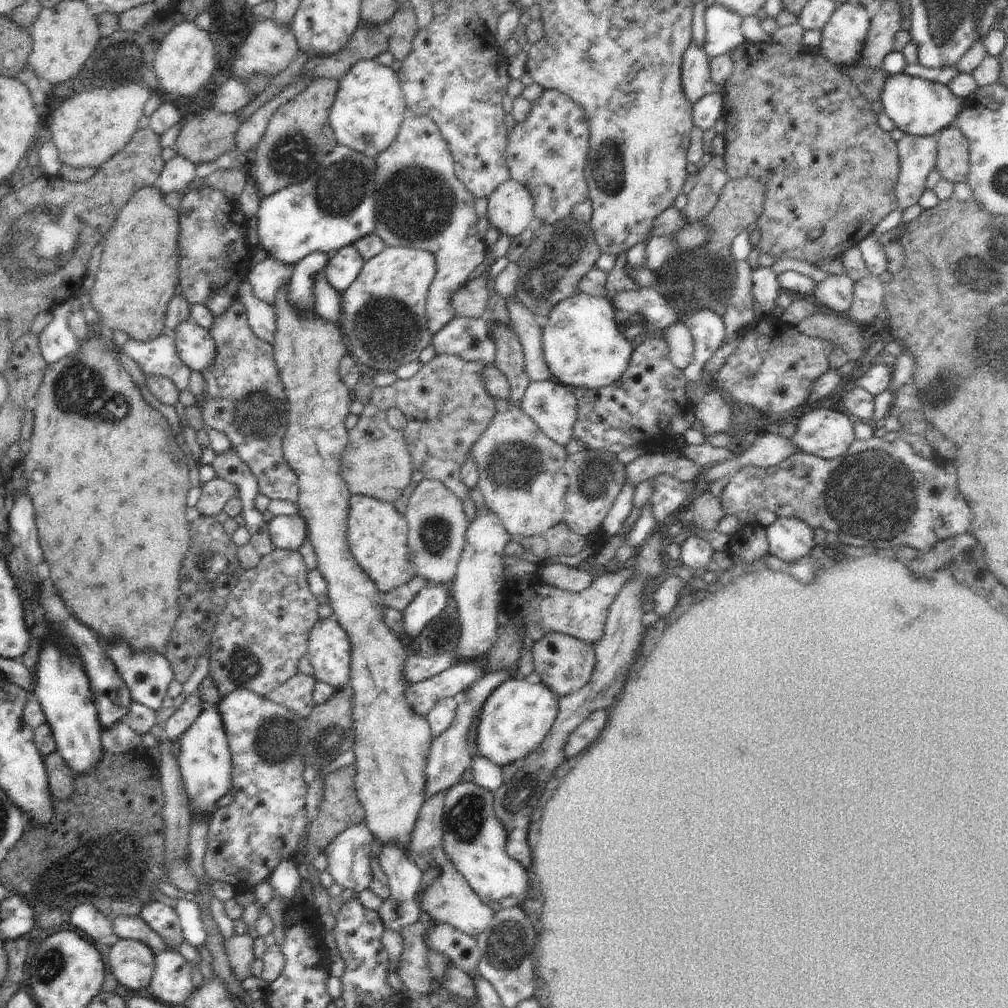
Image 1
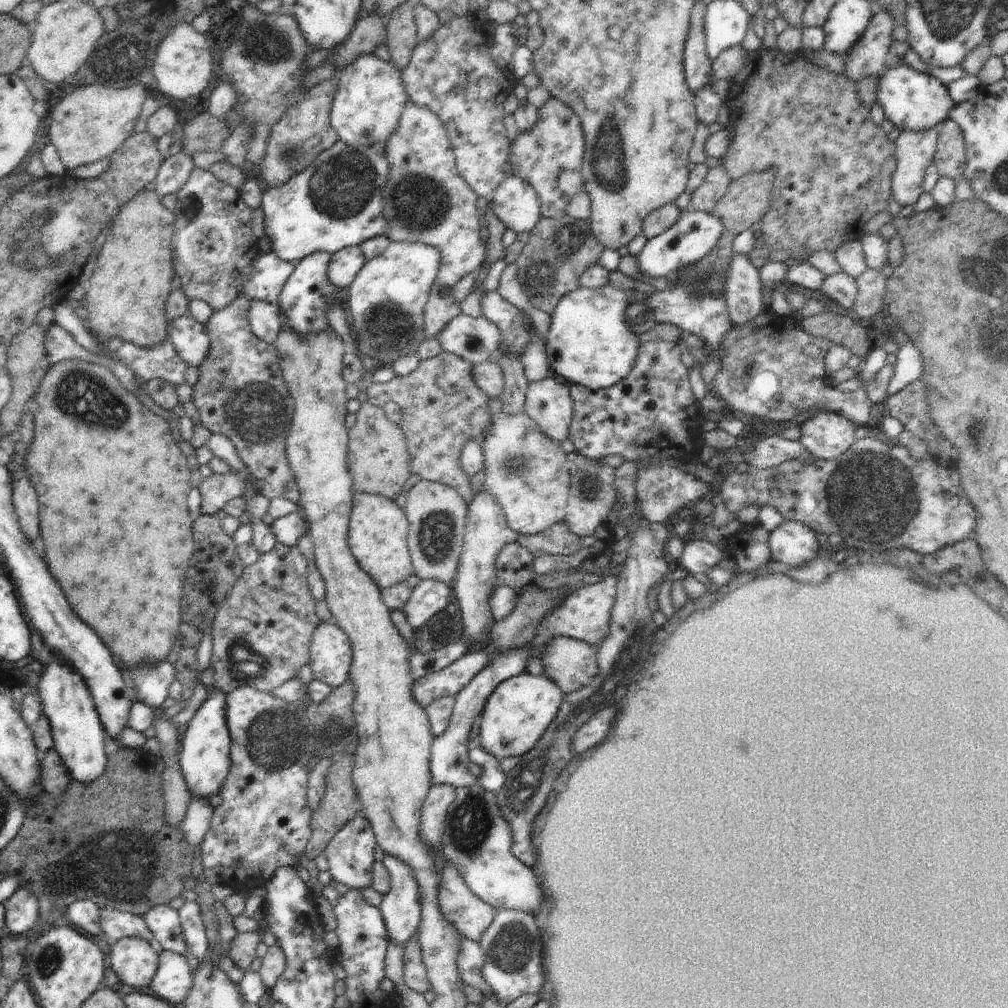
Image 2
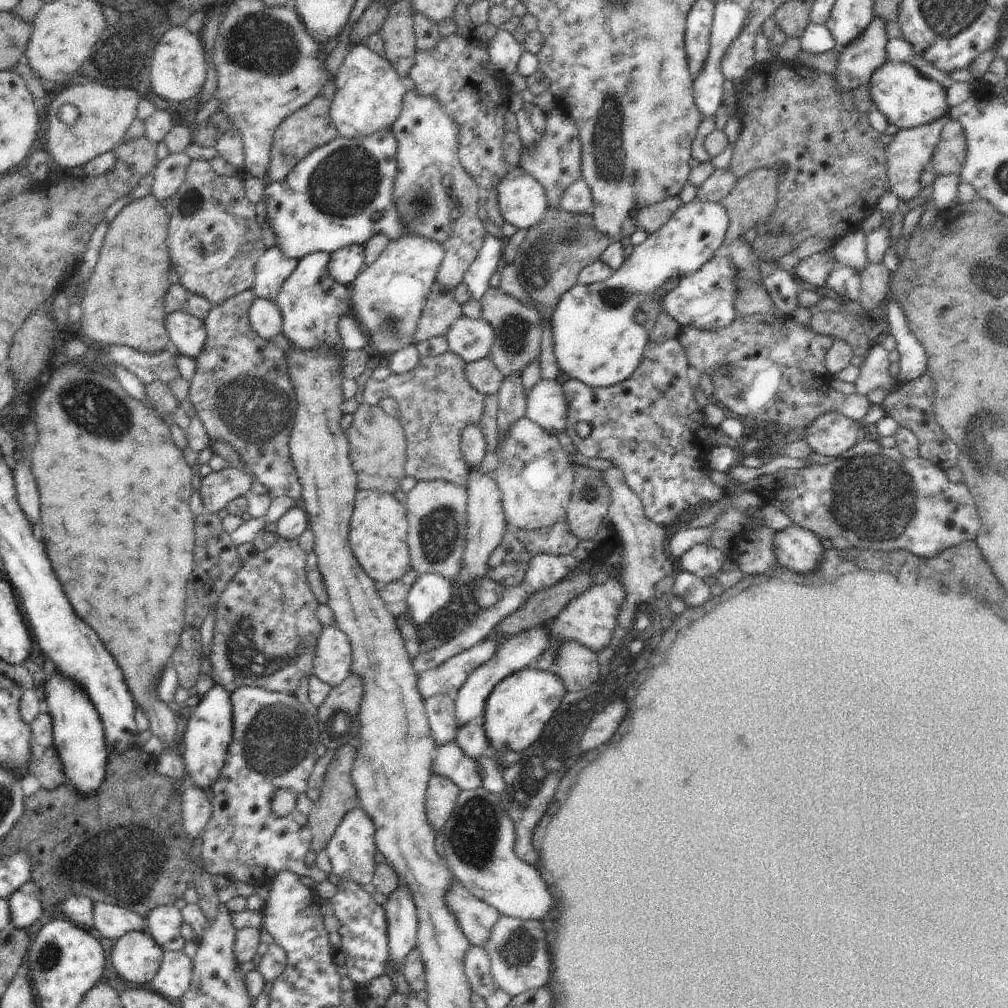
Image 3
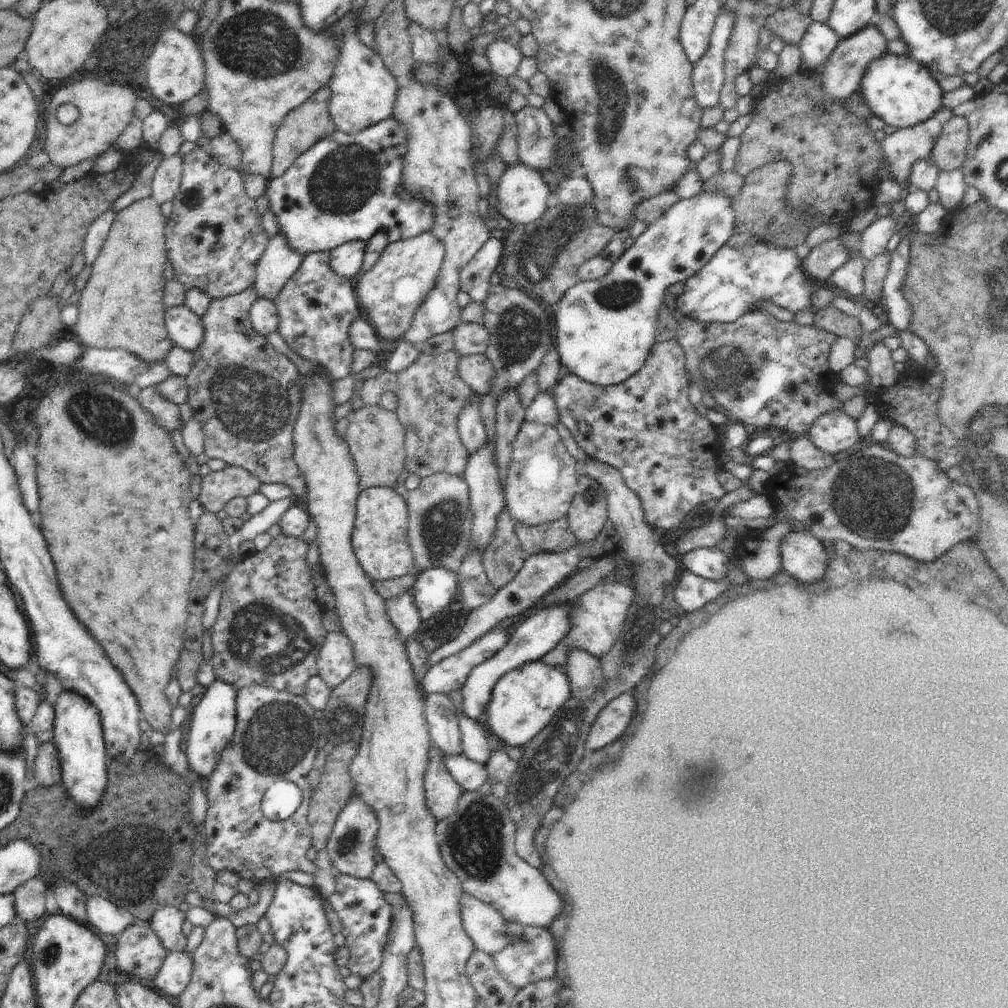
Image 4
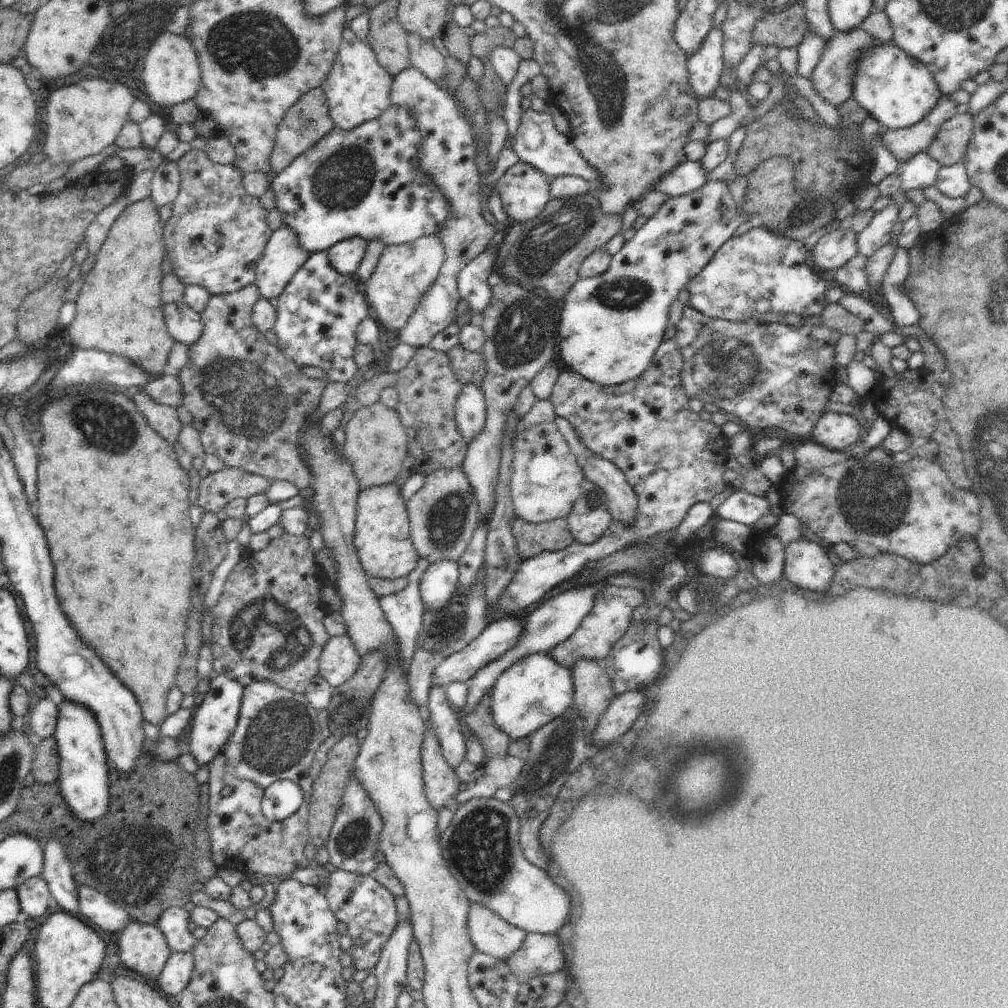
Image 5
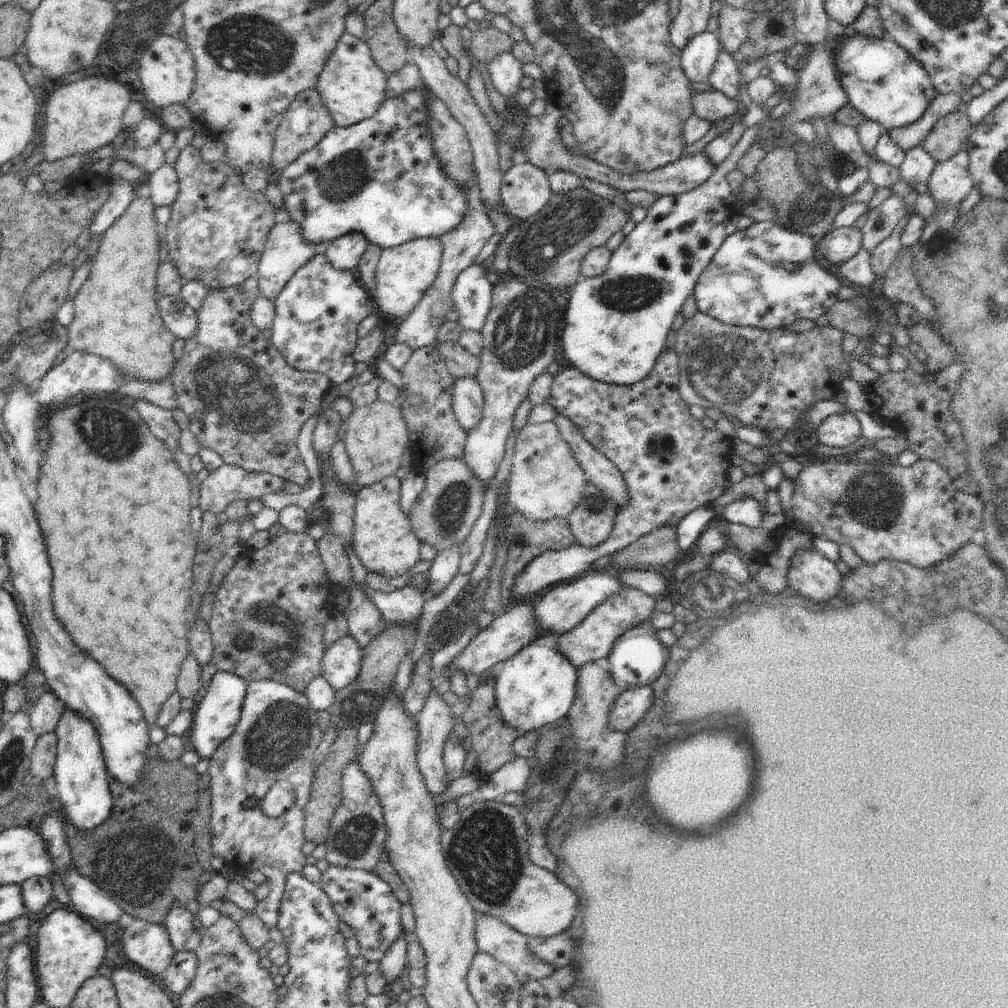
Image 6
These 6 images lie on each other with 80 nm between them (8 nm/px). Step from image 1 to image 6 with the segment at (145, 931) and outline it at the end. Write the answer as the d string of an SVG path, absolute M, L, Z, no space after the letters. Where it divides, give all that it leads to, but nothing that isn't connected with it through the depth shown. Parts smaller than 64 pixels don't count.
M74 867L67 871L65 887L69 890L72 904L80 916L102 924L114 924L120 920L120 906L116 906L116 902L112 902L112 898L94 882L80 876Z

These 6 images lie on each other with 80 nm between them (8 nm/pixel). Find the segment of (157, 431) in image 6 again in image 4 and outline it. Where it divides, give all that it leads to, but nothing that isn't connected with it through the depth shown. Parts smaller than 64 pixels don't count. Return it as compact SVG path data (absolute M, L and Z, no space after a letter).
M150 385L137 390L136 398L140 404L149 410L158 426L164 427L170 434L181 429L179 406L158 392L158 385Z

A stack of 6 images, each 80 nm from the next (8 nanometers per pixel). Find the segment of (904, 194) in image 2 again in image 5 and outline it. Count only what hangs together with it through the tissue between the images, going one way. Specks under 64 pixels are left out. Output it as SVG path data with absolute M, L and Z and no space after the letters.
M948 98L936 103L936 106L914 126L883 130L880 136L883 145L894 155L900 166L906 164L917 154L927 152L942 124L957 114L957 106Z

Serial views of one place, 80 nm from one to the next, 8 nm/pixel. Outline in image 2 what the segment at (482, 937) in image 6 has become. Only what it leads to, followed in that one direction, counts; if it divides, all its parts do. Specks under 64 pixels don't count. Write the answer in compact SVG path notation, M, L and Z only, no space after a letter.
M448 864L438 886L438 906L448 922L468 940L480 942L498 910L483 902L466 886L464 878Z

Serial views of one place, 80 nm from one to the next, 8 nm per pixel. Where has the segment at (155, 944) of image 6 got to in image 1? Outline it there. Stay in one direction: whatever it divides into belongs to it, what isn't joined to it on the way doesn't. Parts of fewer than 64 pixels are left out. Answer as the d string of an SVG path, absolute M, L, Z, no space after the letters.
M119 939L108 954L112 974L120 984L130 990L149 986L156 966L155 955L144 942Z

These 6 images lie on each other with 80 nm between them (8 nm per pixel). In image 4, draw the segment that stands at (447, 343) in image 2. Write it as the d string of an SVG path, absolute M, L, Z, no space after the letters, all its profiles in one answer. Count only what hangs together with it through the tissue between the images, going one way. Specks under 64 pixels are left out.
M458 322L451 331L454 336L454 348L462 357L485 354L489 345L489 332L485 325Z

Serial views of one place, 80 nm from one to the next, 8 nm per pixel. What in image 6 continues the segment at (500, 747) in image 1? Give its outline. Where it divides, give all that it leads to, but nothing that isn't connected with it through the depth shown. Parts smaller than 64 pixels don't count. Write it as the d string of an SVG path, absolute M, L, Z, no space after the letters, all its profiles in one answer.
M551 643L526 645L503 662L495 679L494 696L500 718L519 736L541 730L568 716L577 692L577 668Z

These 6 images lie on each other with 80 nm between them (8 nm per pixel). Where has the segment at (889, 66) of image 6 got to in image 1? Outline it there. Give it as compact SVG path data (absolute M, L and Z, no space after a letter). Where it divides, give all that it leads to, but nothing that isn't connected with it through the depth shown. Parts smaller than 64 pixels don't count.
M904 72L888 75L879 98L883 111L896 124L897 129L902 130L905 134L917 136L932 136L932 134L942 133L944 128L953 125L953 121L965 104L952 94L949 86L916 76L910 77Z

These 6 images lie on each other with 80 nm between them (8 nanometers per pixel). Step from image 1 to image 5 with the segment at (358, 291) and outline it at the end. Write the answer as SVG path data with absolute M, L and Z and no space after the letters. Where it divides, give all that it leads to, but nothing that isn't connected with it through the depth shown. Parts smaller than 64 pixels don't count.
M422 235L412 242L386 245L374 272L361 285L372 316L386 330L401 331L420 299L432 288L445 259L445 246L438 235Z

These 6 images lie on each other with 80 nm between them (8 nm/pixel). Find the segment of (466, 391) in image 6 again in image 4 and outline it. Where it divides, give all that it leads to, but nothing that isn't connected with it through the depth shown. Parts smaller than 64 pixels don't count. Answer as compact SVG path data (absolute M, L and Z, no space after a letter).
M474 394L459 416L459 437L469 456L477 453L487 443L484 424L480 419L481 398Z

